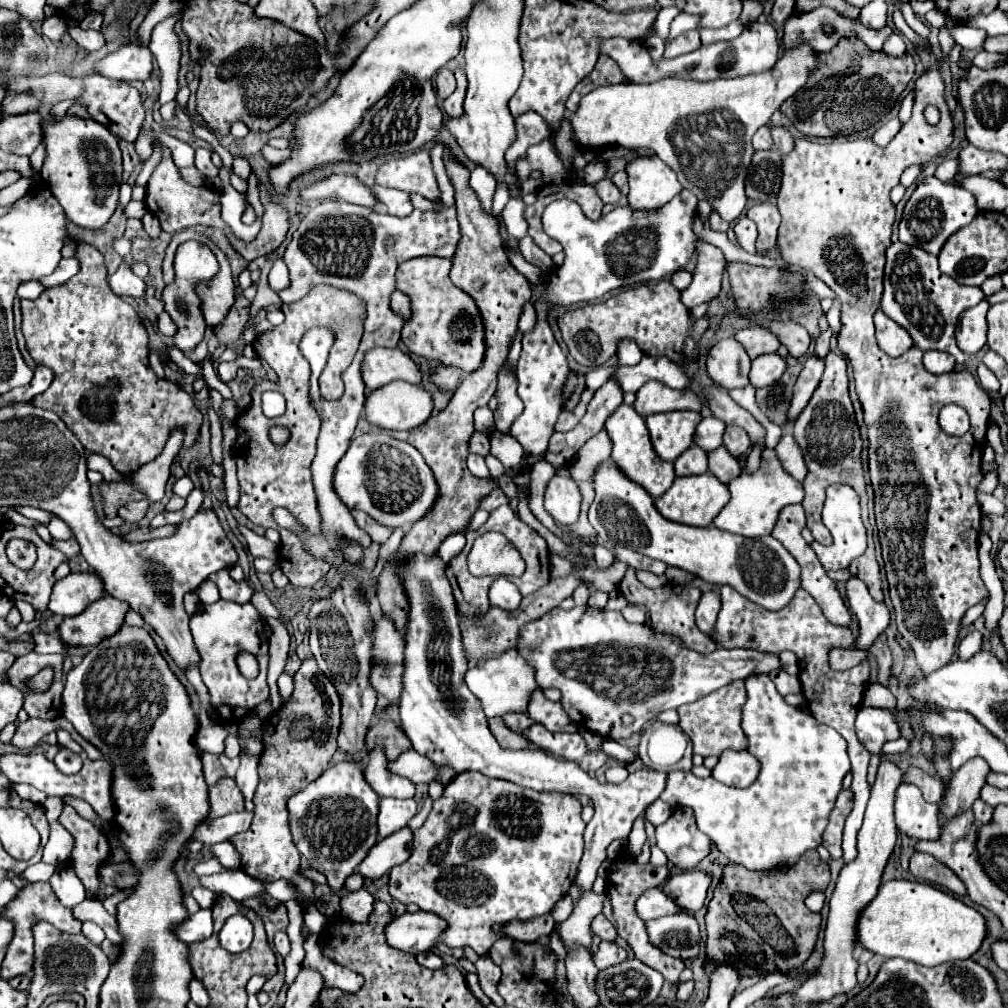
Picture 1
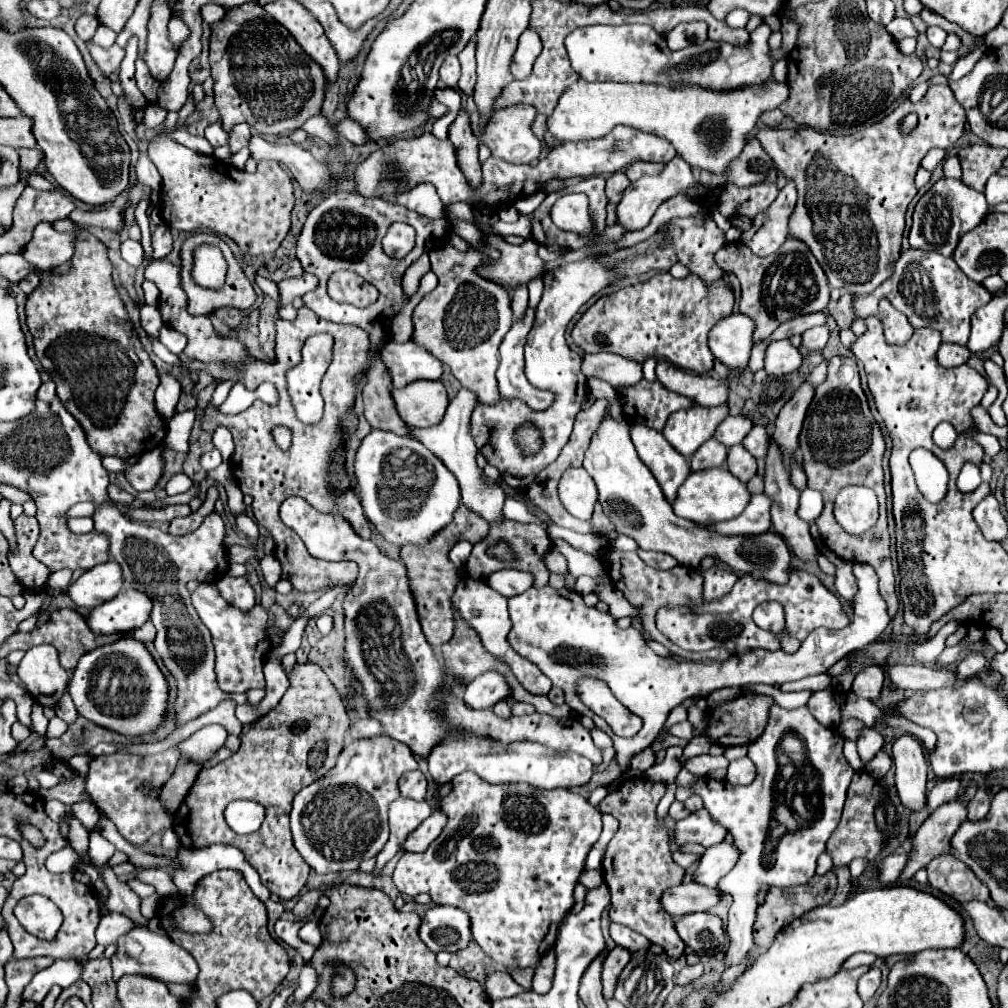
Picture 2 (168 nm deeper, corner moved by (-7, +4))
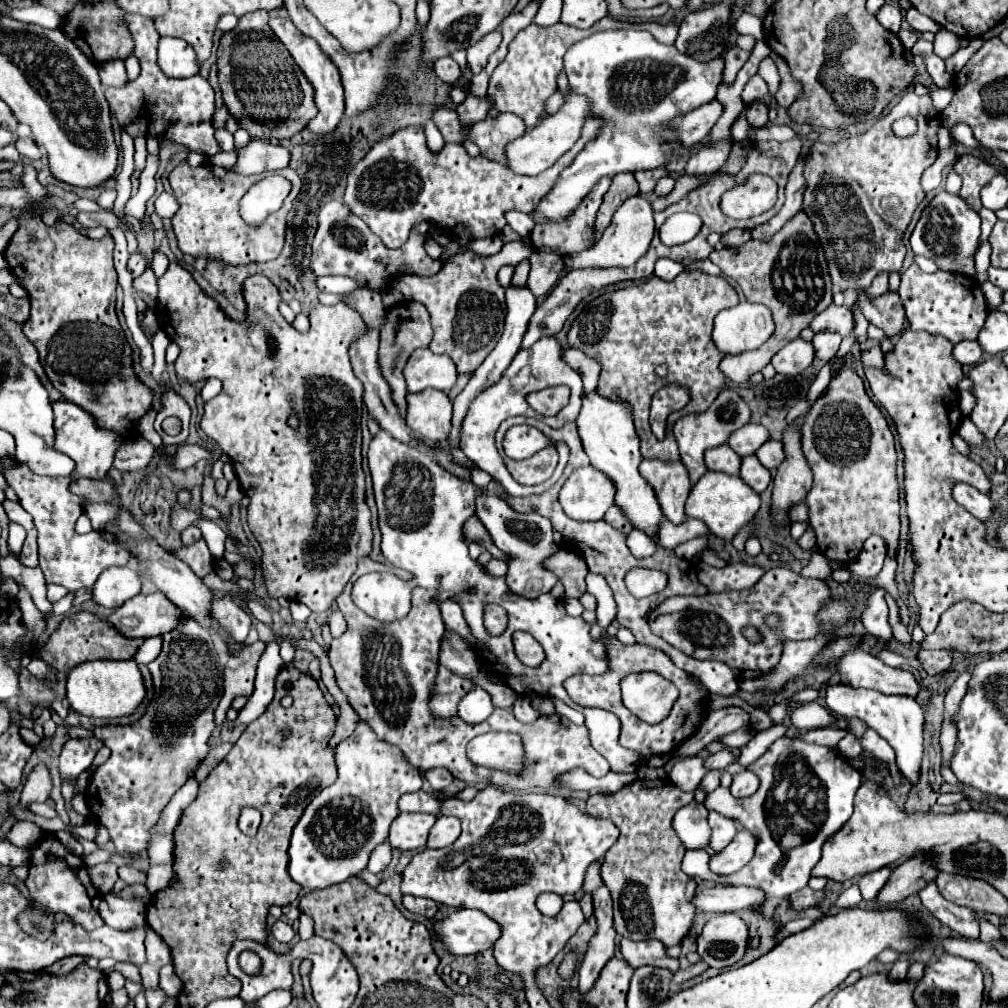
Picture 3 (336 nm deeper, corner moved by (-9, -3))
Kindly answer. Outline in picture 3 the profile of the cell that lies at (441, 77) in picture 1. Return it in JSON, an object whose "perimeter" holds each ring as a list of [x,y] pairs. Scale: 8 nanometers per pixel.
{"perimeter":[[[450,56],[436,60],[434,62],[434,72],[446,84],[456,84],[456,80],[460,78],[460,66]]]}

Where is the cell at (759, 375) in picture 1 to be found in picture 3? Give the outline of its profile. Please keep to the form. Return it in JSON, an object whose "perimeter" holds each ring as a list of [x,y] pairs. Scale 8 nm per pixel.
{"perimeter":[[[796,338],[774,354],[772,366],[778,374],[796,376],[796,374],[804,372],[812,364],[812,360],[814,360],[812,344],[802,338]]]}

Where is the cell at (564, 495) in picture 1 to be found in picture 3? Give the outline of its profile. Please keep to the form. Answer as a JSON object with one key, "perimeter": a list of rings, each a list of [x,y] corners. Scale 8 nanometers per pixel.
{"perimeter":[[[592,466],[578,468],[570,474],[560,490],[560,504],[568,516],[580,522],[602,520],[612,506],[612,486],[604,474]]]}

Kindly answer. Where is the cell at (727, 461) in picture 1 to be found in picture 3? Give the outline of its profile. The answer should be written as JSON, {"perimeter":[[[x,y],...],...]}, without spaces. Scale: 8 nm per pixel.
{"perimeter":[[[750,454],[750,456],[742,456],[742,464],[740,464],[740,478],[754,490],[754,492],[764,492],[770,484],[770,472]]]}

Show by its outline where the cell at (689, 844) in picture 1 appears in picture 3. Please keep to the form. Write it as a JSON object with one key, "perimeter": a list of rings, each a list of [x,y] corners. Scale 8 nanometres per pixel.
{"perimeter":[[[710,812],[708,814],[708,824],[712,828],[710,834],[710,848],[714,852],[720,852],[724,846],[728,846],[728,842],[734,838],[736,834],[736,824],[730,818],[724,818],[718,812]]]}

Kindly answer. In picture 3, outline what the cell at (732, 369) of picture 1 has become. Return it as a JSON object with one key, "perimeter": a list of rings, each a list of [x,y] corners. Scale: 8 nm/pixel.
{"perimeter":[[[740,302],[714,318],[712,340],[722,354],[742,354],[762,346],[774,332],[770,310],[760,304]]]}

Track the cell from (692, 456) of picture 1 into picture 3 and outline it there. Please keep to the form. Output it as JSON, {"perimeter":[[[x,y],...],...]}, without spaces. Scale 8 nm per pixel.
{"perimeter":[[[728,444],[706,450],[704,460],[706,460],[706,468],[714,470],[714,472],[738,474],[738,470],[740,470],[740,456]]]}

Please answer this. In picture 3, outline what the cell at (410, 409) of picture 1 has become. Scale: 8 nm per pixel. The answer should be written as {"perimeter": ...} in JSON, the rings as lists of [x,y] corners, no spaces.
{"perimeter":[[[428,388],[406,396],[406,424],[426,442],[440,442],[448,436],[452,402],[446,392]]]}

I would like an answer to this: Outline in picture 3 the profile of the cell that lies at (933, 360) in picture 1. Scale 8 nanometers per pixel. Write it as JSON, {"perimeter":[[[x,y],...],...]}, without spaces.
{"perimeter":[[[962,342],[954,346],[954,358],[960,364],[978,364],[982,360],[984,352],[980,350],[978,342]]]}

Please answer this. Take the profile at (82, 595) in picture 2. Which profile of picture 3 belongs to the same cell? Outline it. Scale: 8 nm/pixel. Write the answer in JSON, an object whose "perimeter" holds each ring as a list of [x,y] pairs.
{"perimeter":[[[122,566],[122,568],[106,568],[96,584],[92,586],[92,600],[104,608],[118,608],[132,596],[140,592],[140,576],[136,568]]]}

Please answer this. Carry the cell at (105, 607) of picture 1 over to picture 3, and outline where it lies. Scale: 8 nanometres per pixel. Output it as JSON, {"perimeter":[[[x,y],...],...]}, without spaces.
{"perimeter":[[[162,592],[138,594],[116,608],[106,620],[126,638],[150,638],[162,636],[180,620],[180,608],[176,608]]]}

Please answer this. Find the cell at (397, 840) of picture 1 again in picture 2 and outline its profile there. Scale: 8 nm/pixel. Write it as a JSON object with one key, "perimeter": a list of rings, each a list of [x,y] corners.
{"perimeter":[[[438,809],[416,831],[412,831],[412,835],[408,835],[402,849],[404,851],[414,851],[414,853],[426,851],[428,845],[442,833],[444,827],[446,827],[446,815]]]}

